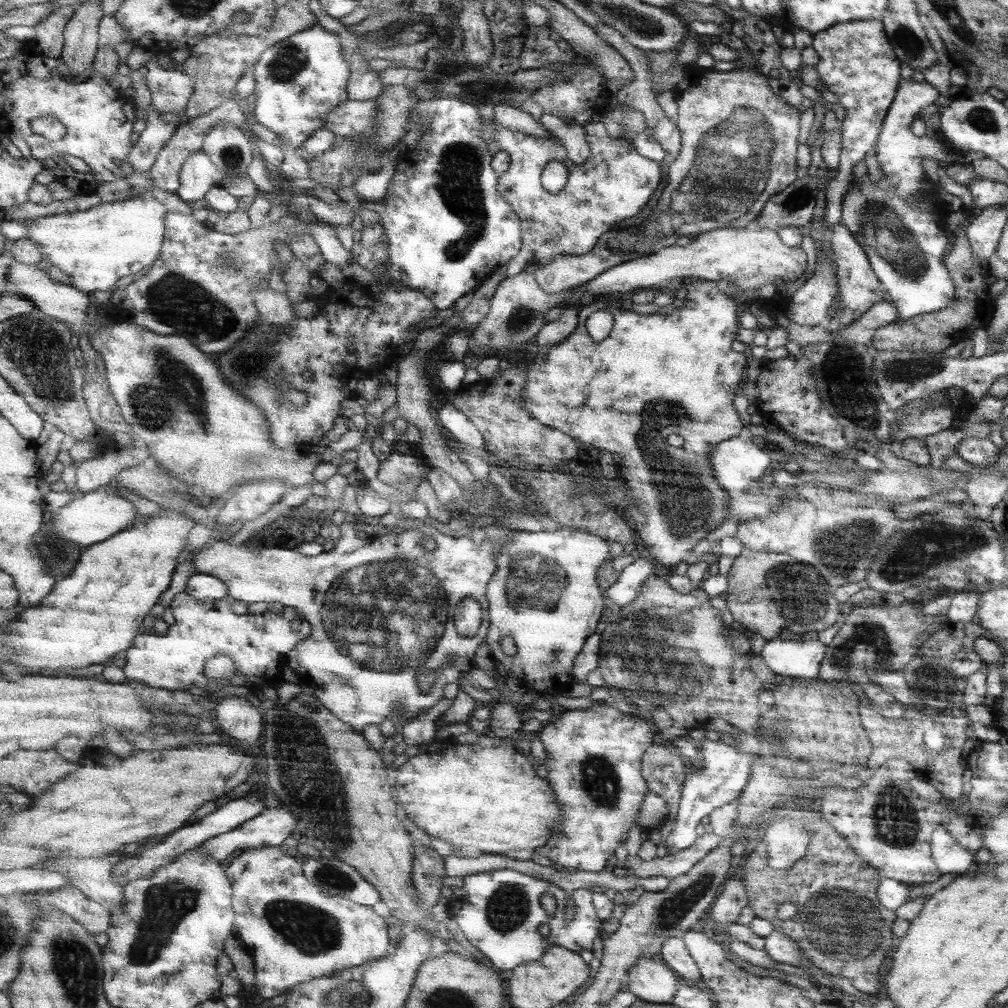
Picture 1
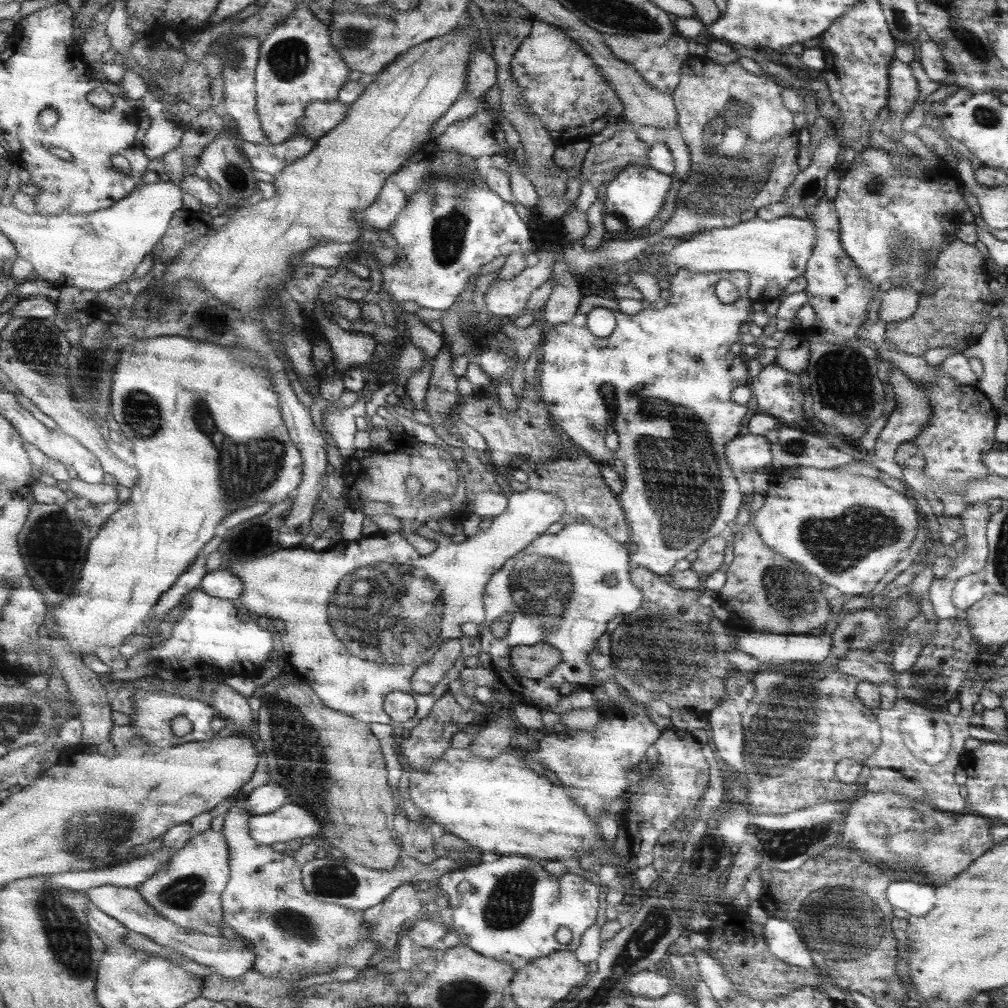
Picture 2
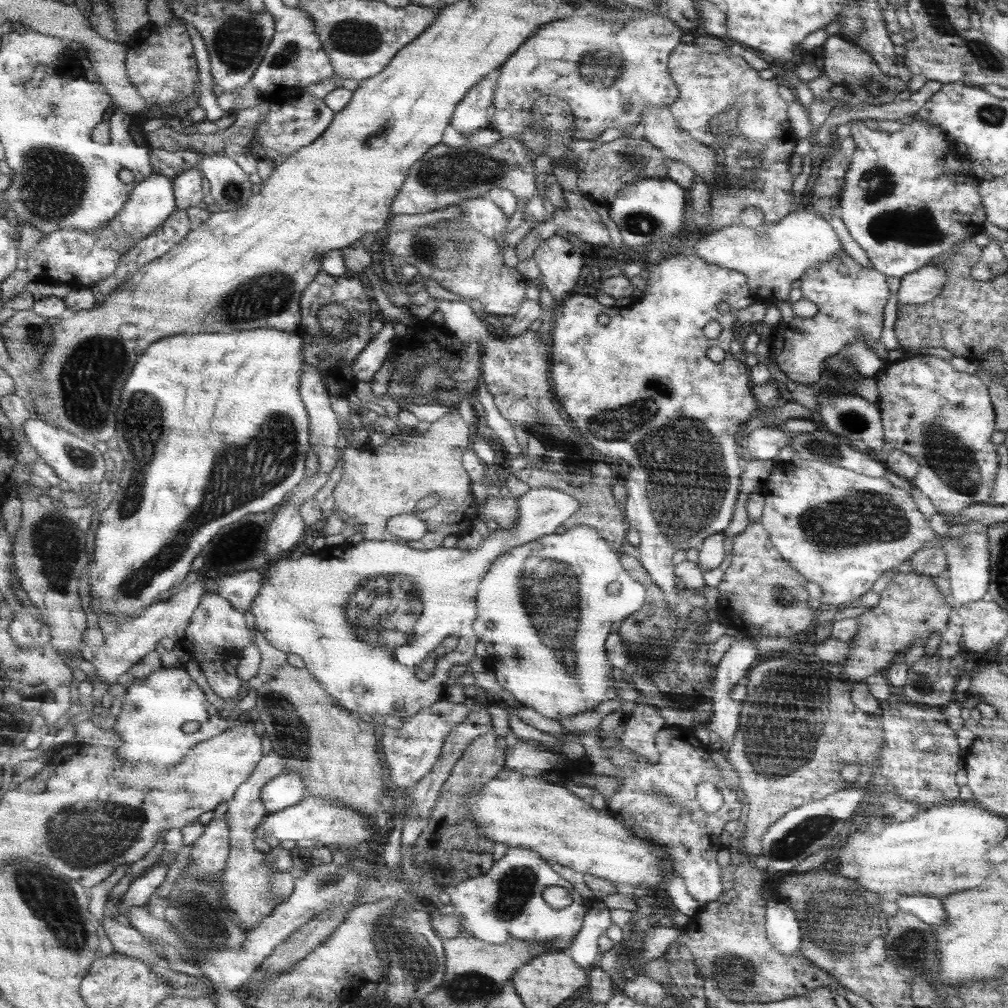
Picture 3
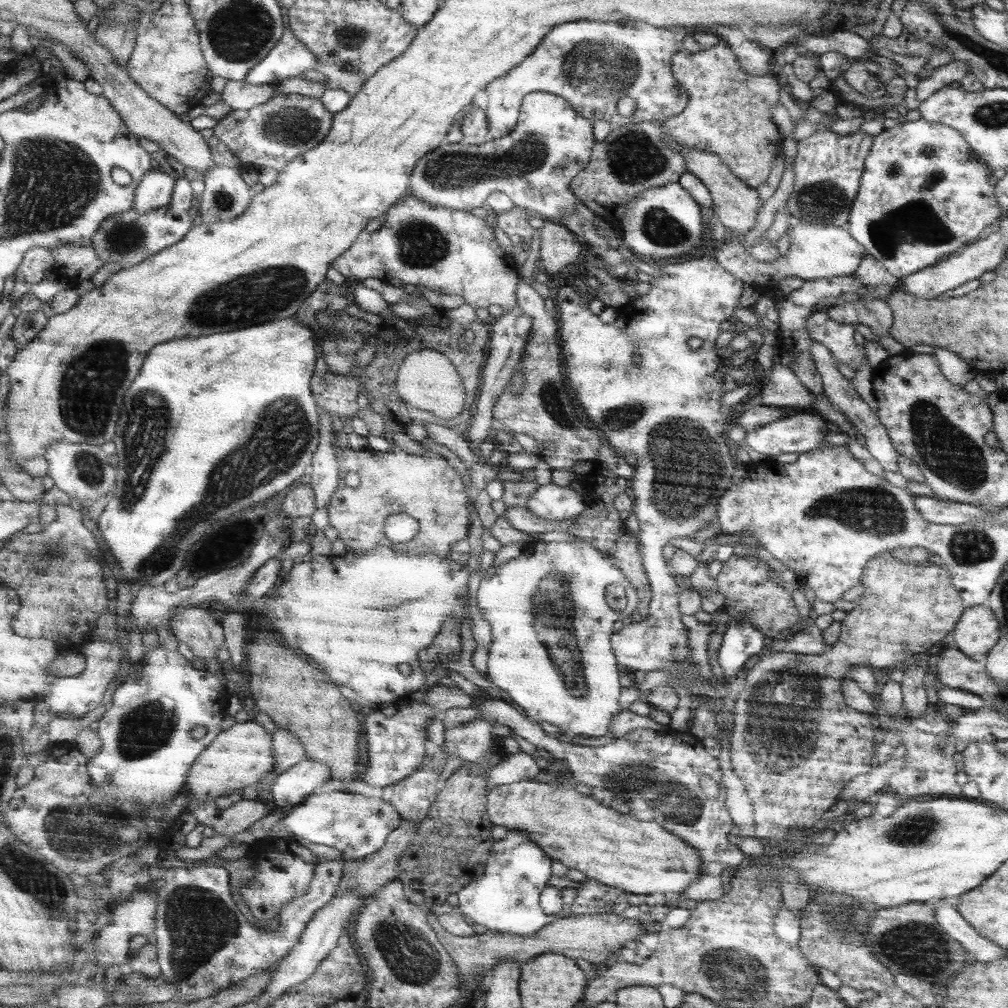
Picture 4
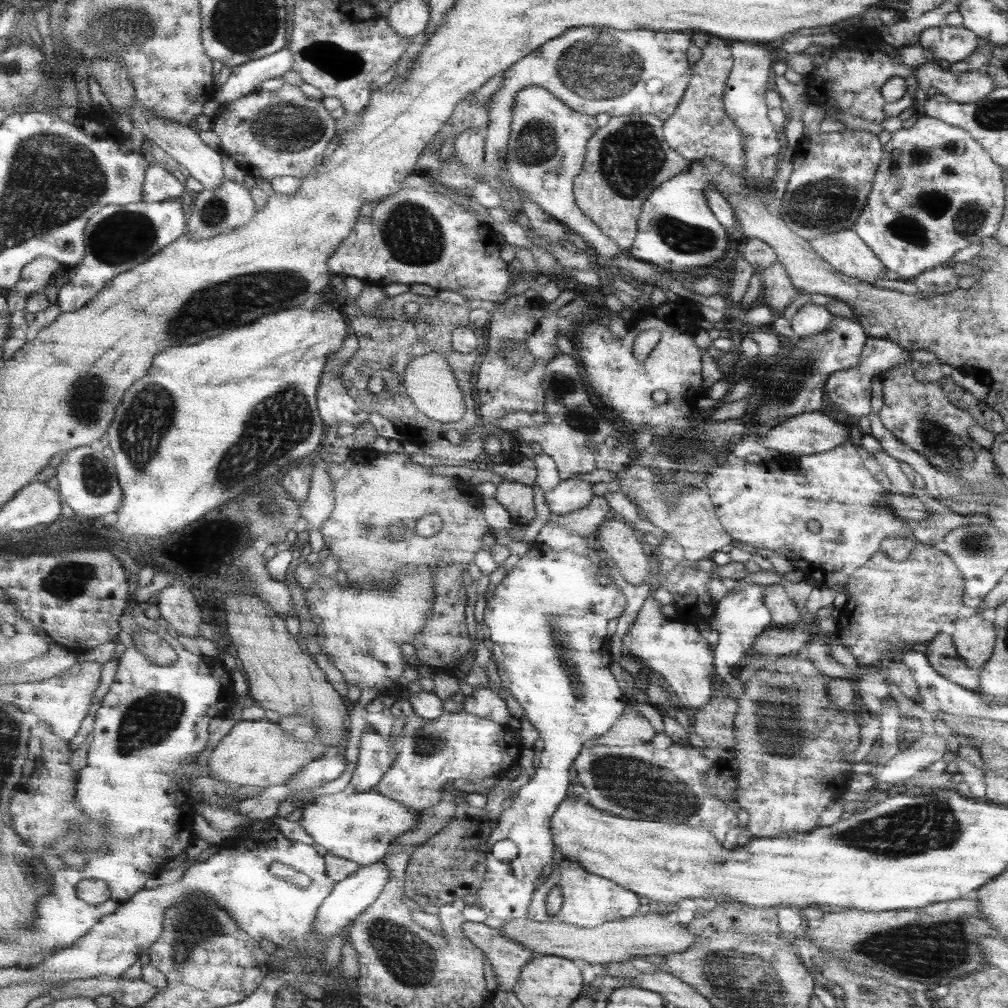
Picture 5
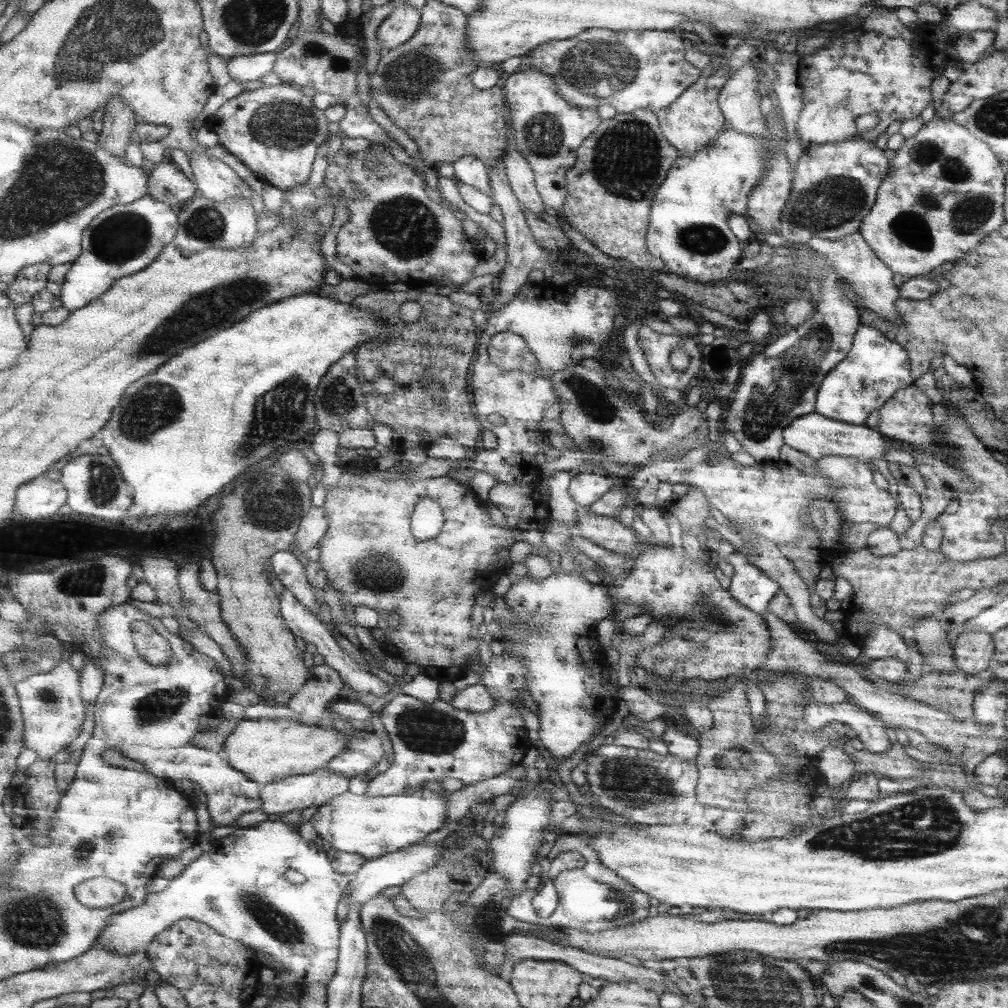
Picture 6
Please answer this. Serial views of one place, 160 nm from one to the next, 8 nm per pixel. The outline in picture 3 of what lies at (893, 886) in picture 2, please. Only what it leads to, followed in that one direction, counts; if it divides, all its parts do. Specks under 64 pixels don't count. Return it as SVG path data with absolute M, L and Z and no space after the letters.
M898 894L893 900L899 910L914 914L921 922L931 926L944 924L945 912L941 910L941 901L938 897L926 894Z

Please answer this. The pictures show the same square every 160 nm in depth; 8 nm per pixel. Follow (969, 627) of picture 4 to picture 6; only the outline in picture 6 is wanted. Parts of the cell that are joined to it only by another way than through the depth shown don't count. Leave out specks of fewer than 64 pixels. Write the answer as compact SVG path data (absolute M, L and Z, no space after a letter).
M962 630L950 647L955 668L967 674L985 670L994 651L990 634L980 630Z

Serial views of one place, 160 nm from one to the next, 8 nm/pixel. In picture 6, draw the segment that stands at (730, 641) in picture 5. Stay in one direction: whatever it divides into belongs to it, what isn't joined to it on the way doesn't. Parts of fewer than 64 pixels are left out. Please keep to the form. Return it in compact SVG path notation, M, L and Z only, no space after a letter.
M737 550L724 556L723 560L734 569L728 591L738 600L737 604L743 604L765 618L772 600L779 593L780 585L761 567L749 564Z

